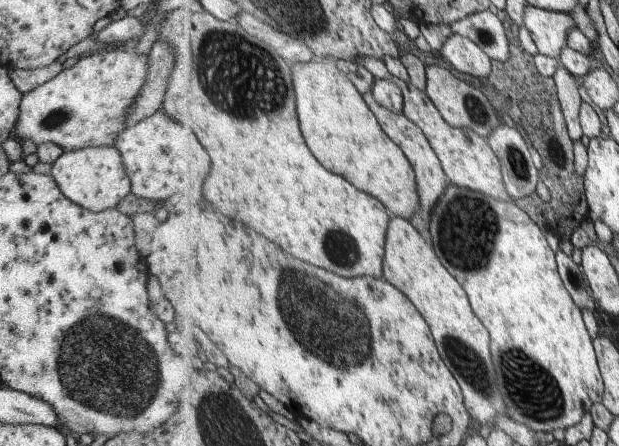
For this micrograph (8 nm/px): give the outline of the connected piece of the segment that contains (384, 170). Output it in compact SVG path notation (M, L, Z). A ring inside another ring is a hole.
M332 58L311 60L309 63L292 63L295 94L298 94L298 114L302 122L302 132L310 144L314 156L326 164L332 172L350 180L356 188L362 188L378 200L381 200L396 217L412 220L412 216L421 214L421 200L417 185L417 174L406 153L386 134L377 116L369 107L363 94L350 82L350 78L338 70Z

